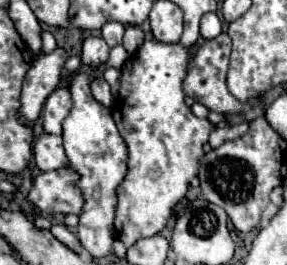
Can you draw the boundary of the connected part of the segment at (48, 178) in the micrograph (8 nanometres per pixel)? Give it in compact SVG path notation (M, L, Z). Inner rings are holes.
M63 166L55 172L41 172L33 180L29 200L43 212L61 216L61 214L79 214L81 212L81 192L75 186L77 174Z

